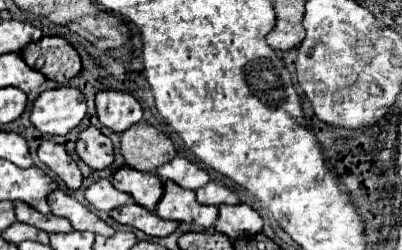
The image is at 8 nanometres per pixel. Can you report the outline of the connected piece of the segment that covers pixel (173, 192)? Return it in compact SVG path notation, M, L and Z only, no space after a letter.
M165 182L165 192L155 208L155 214L165 220L177 220L195 224L199 228L211 230L217 222L217 208L215 206L203 206L195 200L195 192L183 190L175 186L175 182Z

